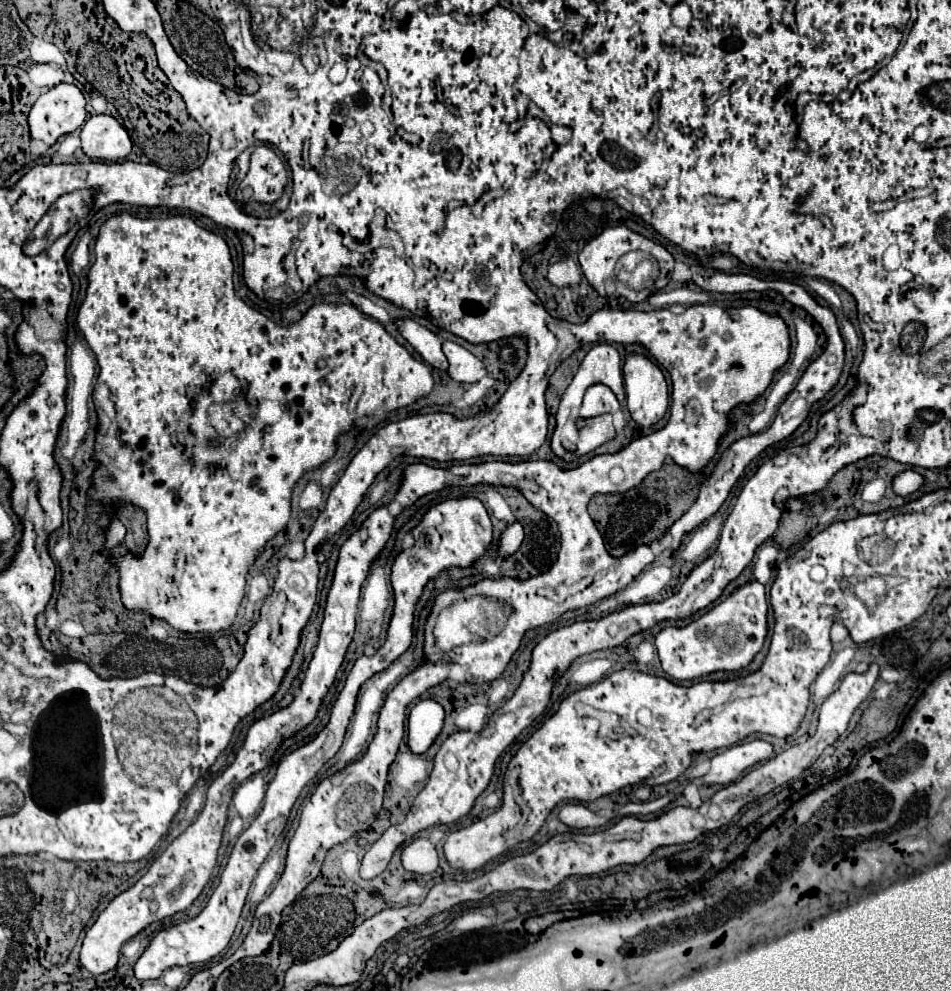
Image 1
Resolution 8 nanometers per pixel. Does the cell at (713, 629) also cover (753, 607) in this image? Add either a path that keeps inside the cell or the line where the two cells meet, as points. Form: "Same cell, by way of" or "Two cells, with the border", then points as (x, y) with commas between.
Same cell, by way of (744, 609)

